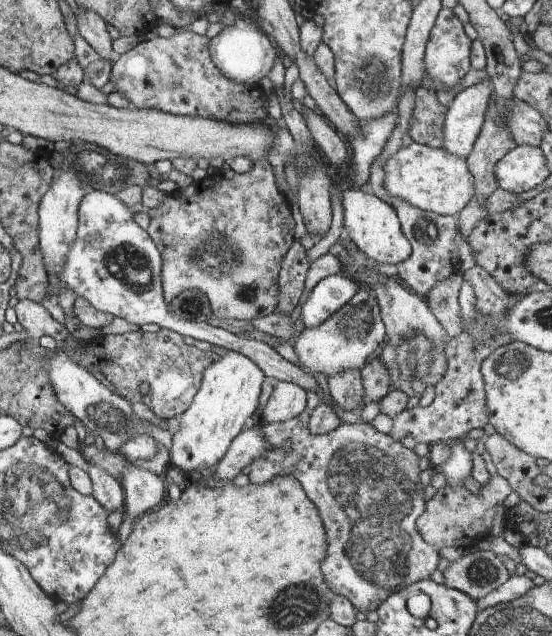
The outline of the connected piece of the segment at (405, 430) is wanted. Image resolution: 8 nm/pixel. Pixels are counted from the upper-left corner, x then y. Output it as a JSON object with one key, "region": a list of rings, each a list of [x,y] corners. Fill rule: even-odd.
{"region":[[[461,332],[447,339],[444,352],[447,358],[447,369],[436,386],[436,396],[428,406],[415,406],[405,409],[393,419],[391,435],[398,442],[406,435],[412,435],[416,443],[425,442],[431,446],[438,442],[463,442],[470,444],[467,433],[471,429],[485,427],[489,423],[486,406],[486,389],[481,364],[484,359],[499,346],[513,341],[513,333],[497,332],[480,344],[476,344],[469,332]]]}

